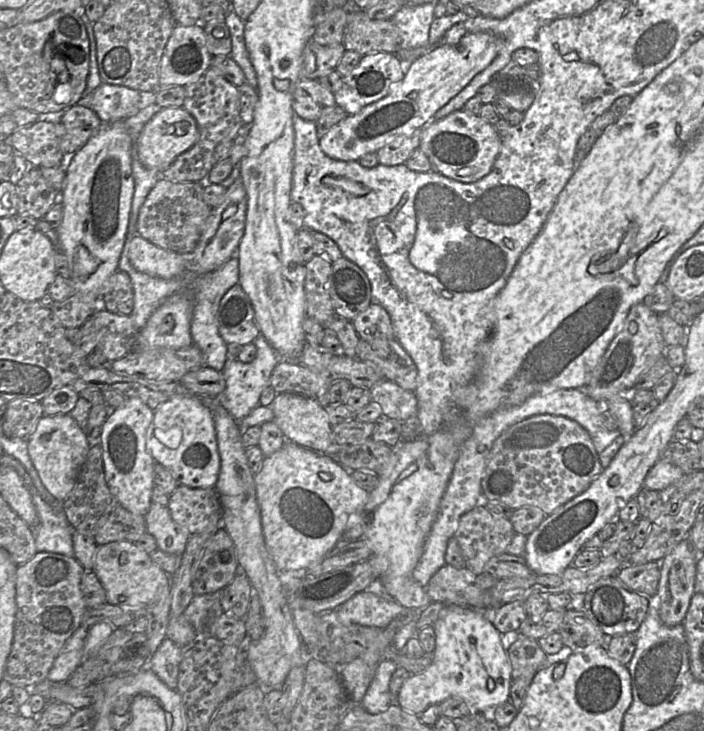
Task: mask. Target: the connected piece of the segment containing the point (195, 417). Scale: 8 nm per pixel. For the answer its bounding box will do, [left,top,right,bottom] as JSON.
[147,396,221,488]

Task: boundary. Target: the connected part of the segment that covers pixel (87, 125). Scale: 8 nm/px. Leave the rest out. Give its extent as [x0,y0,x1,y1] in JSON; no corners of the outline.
[59,104,103,154]

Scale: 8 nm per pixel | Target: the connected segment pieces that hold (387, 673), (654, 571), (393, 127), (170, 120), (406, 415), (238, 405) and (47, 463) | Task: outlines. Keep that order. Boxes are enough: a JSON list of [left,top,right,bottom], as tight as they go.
[[359,661,398,714],[616,562,660,597],[320,32,503,161],[137,107,199,174],[369,379,418,421],[216,336,281,422],[27,414,91,501]]

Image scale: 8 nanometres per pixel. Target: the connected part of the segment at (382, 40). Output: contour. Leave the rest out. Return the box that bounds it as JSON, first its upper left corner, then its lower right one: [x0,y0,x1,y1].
[342,7,401,55]

